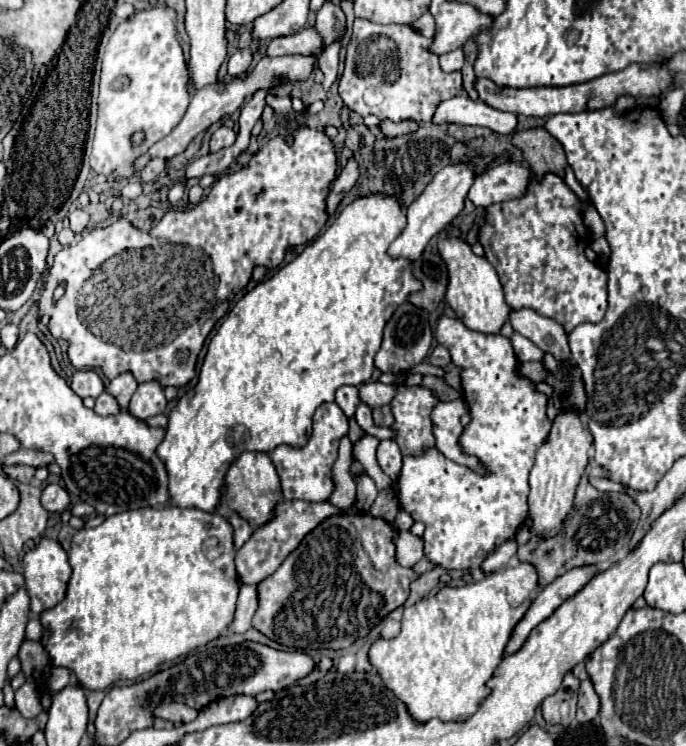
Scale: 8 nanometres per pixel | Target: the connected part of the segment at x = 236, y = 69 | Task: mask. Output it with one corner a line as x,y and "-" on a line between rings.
238,49
228,61
228,73
232,77
240,77
246,73
250,63
252,63
252,51
250,49

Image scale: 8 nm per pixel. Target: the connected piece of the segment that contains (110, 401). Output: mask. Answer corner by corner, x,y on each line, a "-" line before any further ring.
104,391
104,393
96,399
94,411
96,411
98,415
116,415
116,413
120,411
120,407
118,407
118,401
116,401
110,393

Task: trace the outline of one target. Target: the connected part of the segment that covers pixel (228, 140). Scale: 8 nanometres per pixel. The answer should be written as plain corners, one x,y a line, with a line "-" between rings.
218,127
214,133
212,133
212,137
210,137
210,153
216,153
216,151
220,151
220,149
224,149
224,147
228,147
228,145
232,145
236,141
236,133
232,131
232,129
228,129
228,127

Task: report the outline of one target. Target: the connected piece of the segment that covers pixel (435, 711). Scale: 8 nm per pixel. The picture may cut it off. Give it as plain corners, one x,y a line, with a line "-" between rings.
520,563
506,571
494,571
478,583
462,587
444,587
432,597
424,597
404,609
402,631
394,639
378,639
368,651
370,665
378,671
386,687
406,705
412,719
426,723
430,719
456,721
470,717
480,701
488,697
486,681
504,657
504,645
516,623
524,617
530,605
530,593
536,589
536,569
530,563

